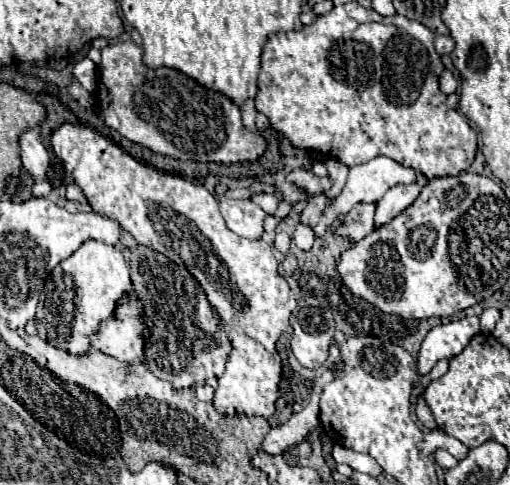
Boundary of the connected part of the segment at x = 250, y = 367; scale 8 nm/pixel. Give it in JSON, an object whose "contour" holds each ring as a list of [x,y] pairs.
{"contour":[[[61,125],[51,135],[51,149],[53,153],[63,161],[65,167],[73,169],[75,183],[83,189],[85,197],[89,199],[89,205],[95,213],[115,219],[123,231],[131,233],[137,243],[143,243],[171,261],[175,261],[179,267],[185,267],[203,287],[211,307],[217,311],[229,339],[231,339],[231,355],[227,357],[225,373],[217,379],[217,389],[213,397],[213,407],[223,417],[233,415],[245,415],[245,417],[265,417],[269,419],[275,413],[275,401],[281,397],[279,383],[281,383],[281,357],[275,349],[279,337],[289,325],[291,311],[295,309],[295,297],[291,293],[289,283],[279,275],[279,263],[271,251],[271,247],[263,241],[251,241],[235,235],[223,221],[219,213],[219,201],[203,187],[195,185],[189,179],[183,179],[179,175],[157,171],[155,167],[143,165],[137,159],[133,159],[129,153],[125,153],[121,147],[117,147],[113,141],[107,141],[91,127],[83,125]]]}

